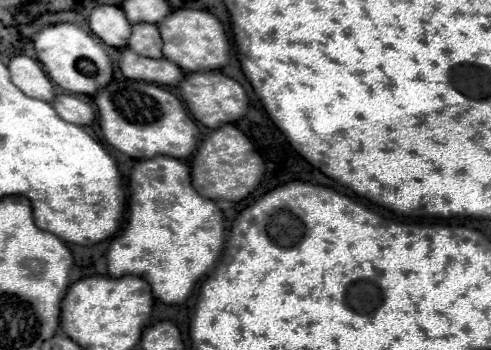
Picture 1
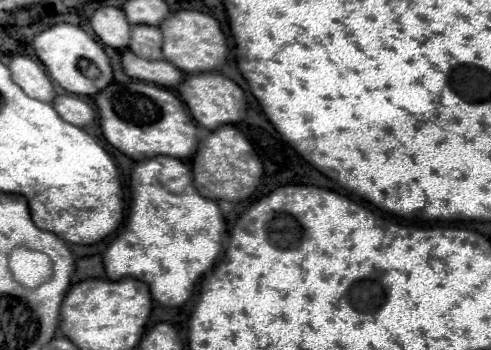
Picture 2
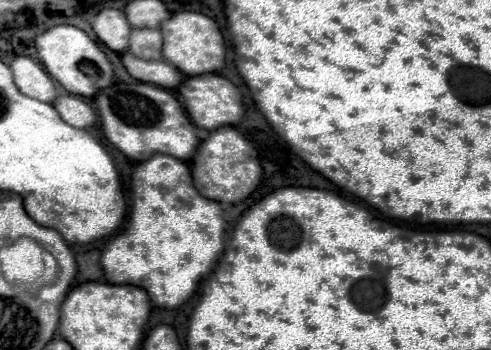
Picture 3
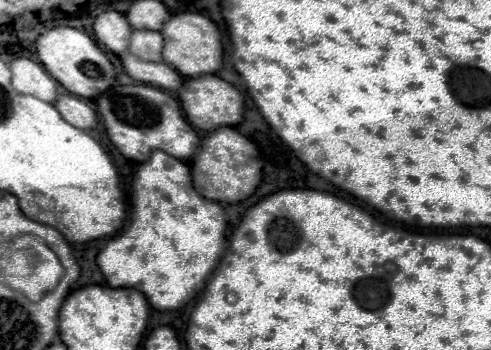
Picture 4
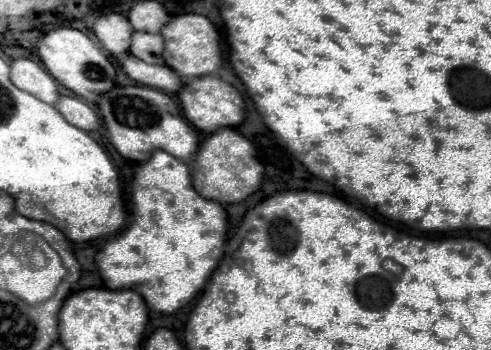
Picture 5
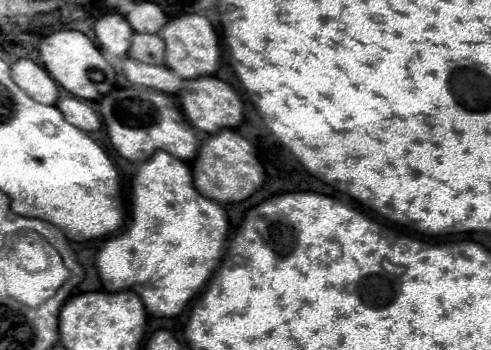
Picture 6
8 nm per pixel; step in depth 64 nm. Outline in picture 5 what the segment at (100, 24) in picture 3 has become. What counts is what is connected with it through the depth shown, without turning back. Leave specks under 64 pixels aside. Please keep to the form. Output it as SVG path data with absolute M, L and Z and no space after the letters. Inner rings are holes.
M116 12L102 14L94 24L96 38L100 40L102 48L110 54L128 52L132 32L134 32L134 28L128 24L128 20Z

